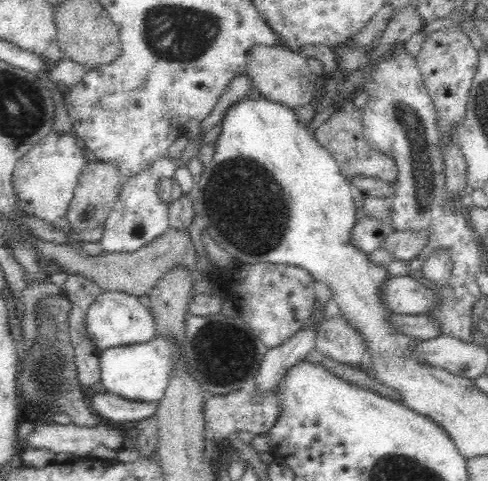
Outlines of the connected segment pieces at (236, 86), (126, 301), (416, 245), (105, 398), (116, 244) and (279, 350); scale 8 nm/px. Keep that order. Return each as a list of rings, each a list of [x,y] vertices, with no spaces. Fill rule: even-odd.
[[[238,75],[235,79],[232,79],[220,95],[216,106],[212,108],[212,112],[210,112],[206,118],[200,120],[201,136],[203,137],[204,134],[216,126],[220,120],[222,121],[228,108],[248,96],[250,89],[254,89],[250,77]]]
[[[103,291],[87,313],[89,340],[101,351],[108,348],[149,342],[158,334],[155,318],[136,296],[126,292]]]
[[[427,230],[392,231],[381,242],[379,248],[390,252],[394,260],[410,261],[426,246],[428,233]]]
[[[95,391],[87,395],[90,408],[107,421],[114,422],[134,422],[148,419],[157,414],[159,402],[139,402],[125,400],[120,396],[104,392]]]
[[[202,139],[199,142],[189,140],[181,157],[170,159],[170,157],[162,156],[154,164],[150,164],[148,168],[144,168],[142,172],[138,172],[122,183],[118,198],[104,221],[104,231],[99,240],[104,251],[134,252],[169,230],[169,203],[160,200],[154,193],[155,185],[162,177],[172,178],[178,166],[187,164],[191,158],[195,157],[200,150],[199,143],[204,144]]]
[[[306,326],[304,330],[296,332],[294,338],[268,349],[254,379],[255,390],[258,390],[258,393],[266,393],[277,386],[288,369],[306,358],[310,350],[315,349],[316,336],[317,330],[313,326]]]

